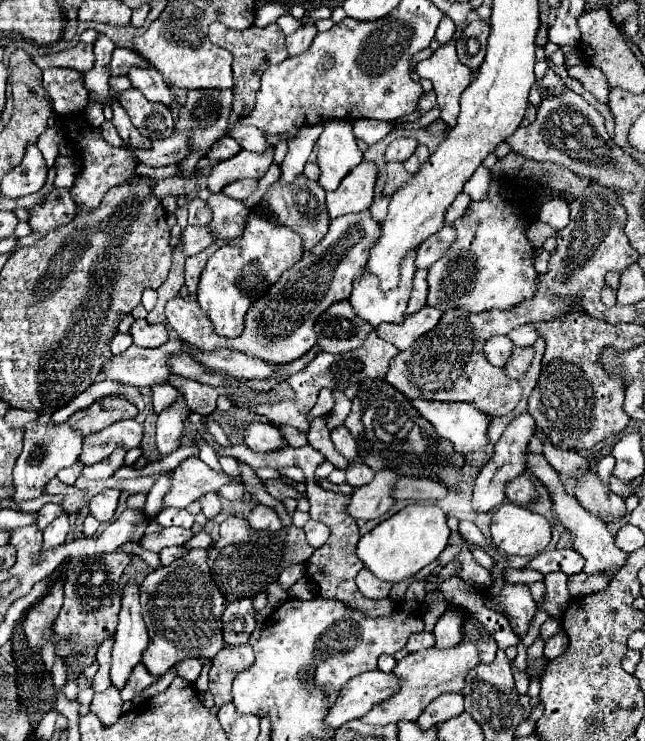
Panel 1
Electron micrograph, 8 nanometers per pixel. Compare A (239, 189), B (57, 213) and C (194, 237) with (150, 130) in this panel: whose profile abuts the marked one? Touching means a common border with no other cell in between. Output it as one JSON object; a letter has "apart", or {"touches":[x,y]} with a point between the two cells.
{"A":"apart","B":"apart","C":"apart"}

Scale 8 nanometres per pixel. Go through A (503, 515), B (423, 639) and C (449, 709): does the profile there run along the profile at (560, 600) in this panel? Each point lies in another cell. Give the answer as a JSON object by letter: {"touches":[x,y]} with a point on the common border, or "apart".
{"A":"apart","B":"apart","C":"apart"}

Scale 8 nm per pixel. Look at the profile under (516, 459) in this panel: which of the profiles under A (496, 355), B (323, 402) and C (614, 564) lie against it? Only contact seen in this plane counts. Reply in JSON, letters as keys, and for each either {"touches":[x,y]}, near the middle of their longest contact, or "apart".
{"A":"apart","B":"apart","C":{"touches":[526,462]}}

